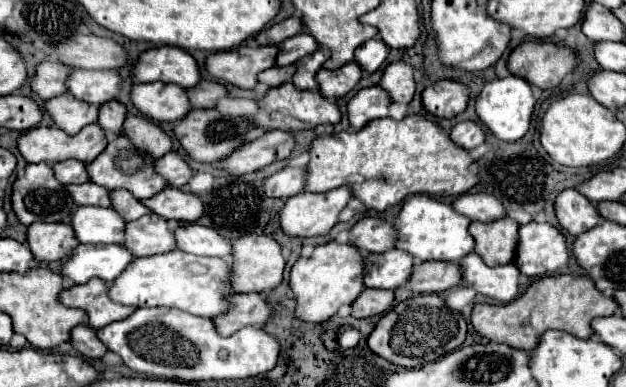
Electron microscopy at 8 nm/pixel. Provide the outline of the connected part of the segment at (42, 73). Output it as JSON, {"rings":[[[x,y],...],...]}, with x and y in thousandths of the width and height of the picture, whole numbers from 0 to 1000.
{"rings":[[[69,158],[59,173],[56,204],[50,209],[50,230],[69,256],[85,256],[107,240],[107,194],[113,194],[113,173],[101,163]]]}

